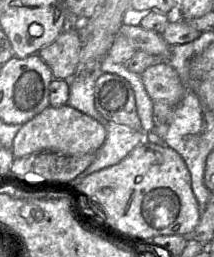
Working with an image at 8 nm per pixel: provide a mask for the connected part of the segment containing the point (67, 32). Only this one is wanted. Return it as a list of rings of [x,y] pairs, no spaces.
[[[65,29],[38,55],[50,68],[55,79],[70,80],[79,72],[81,39],[75,29]]]

